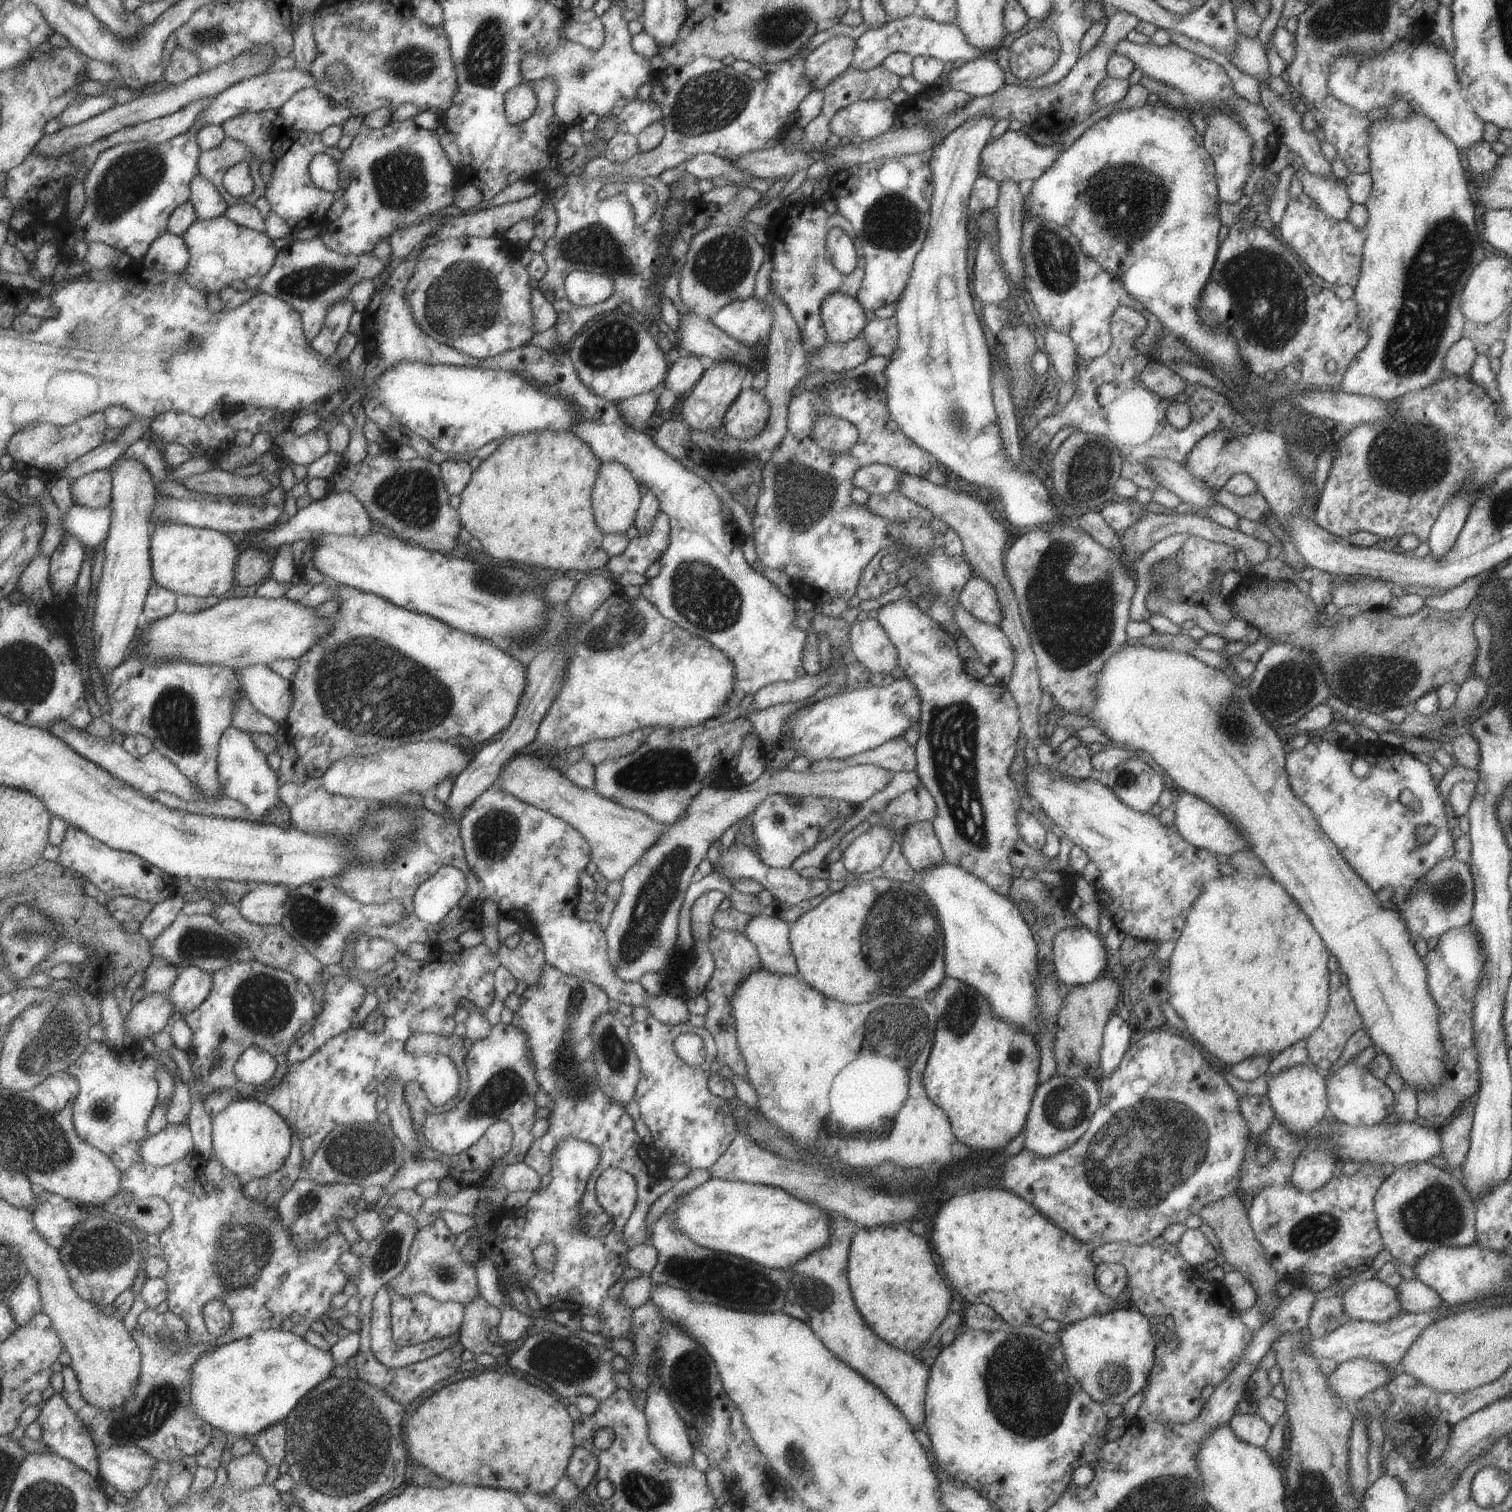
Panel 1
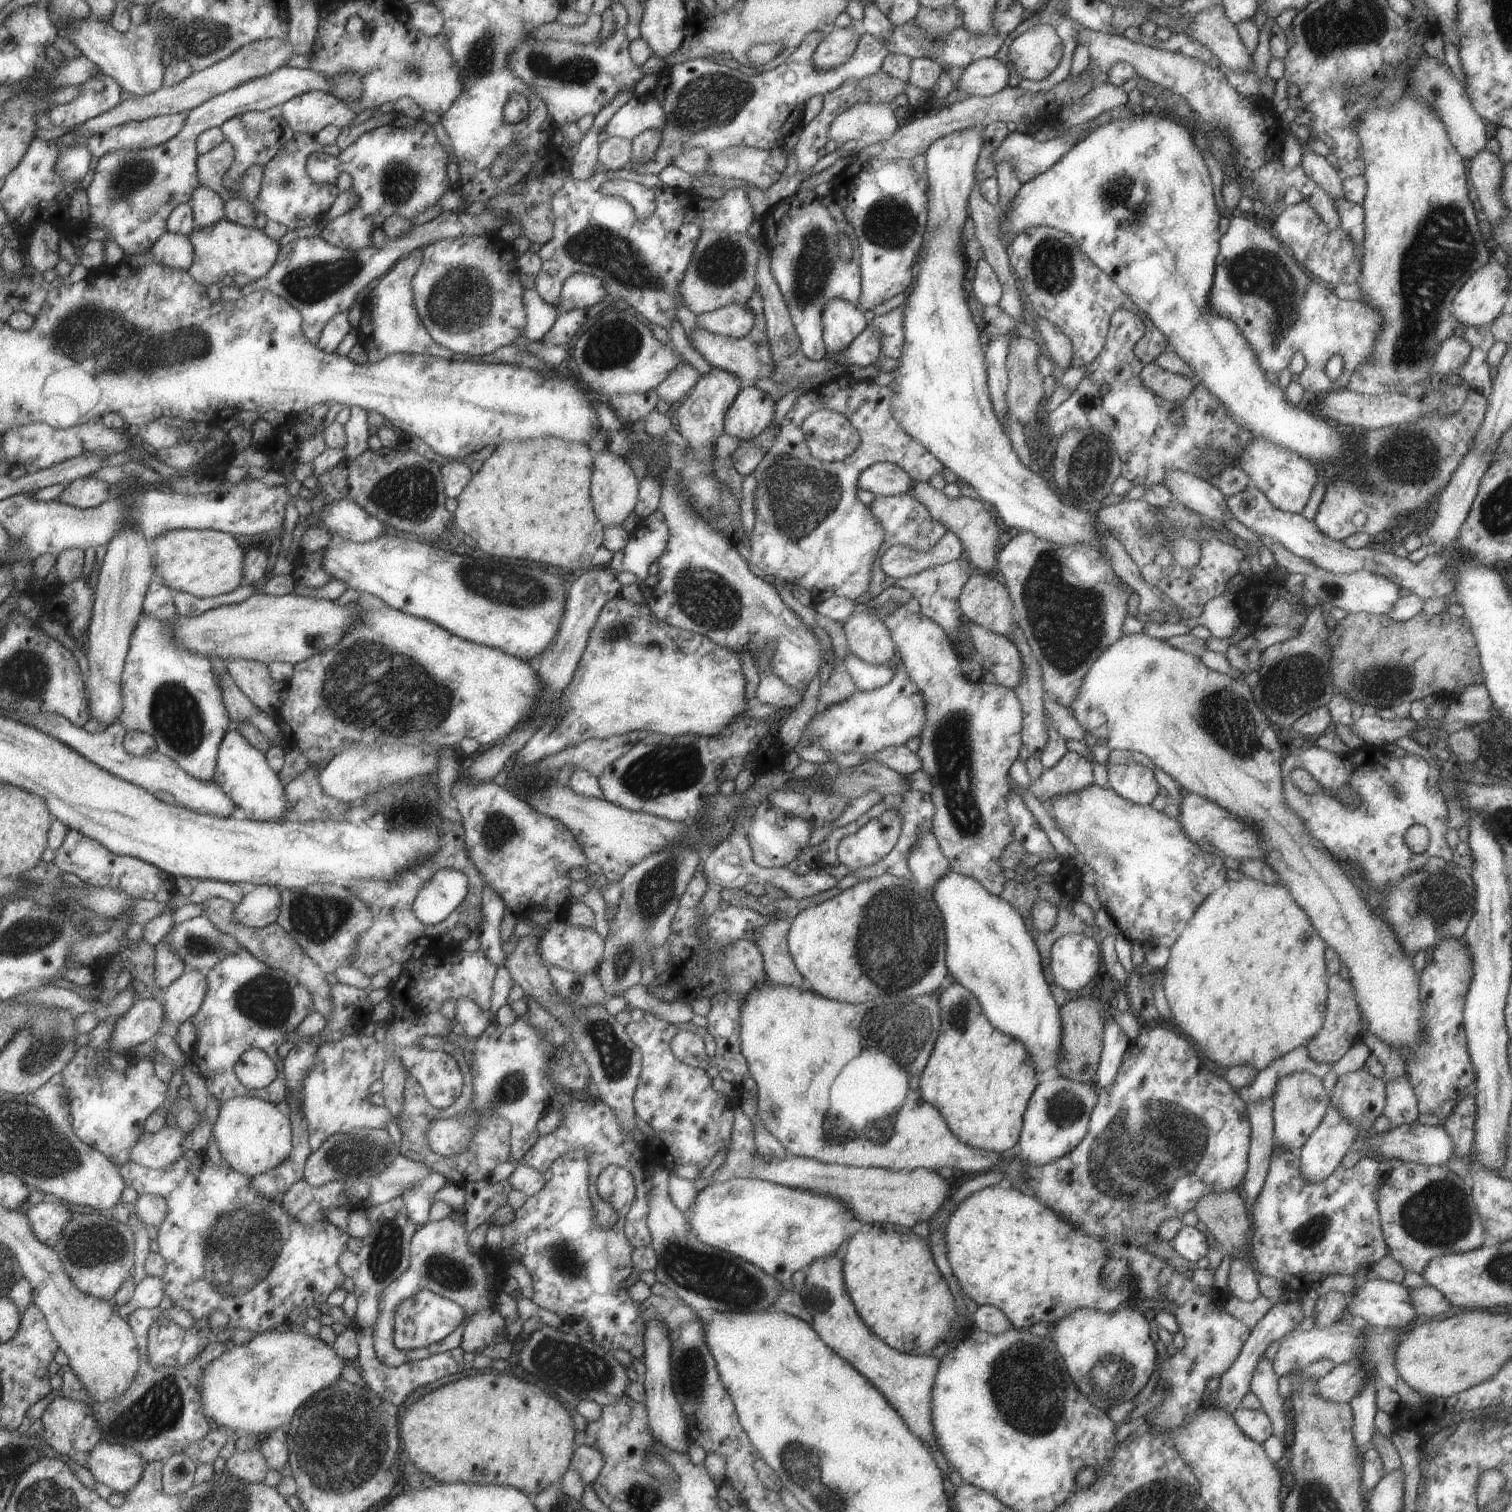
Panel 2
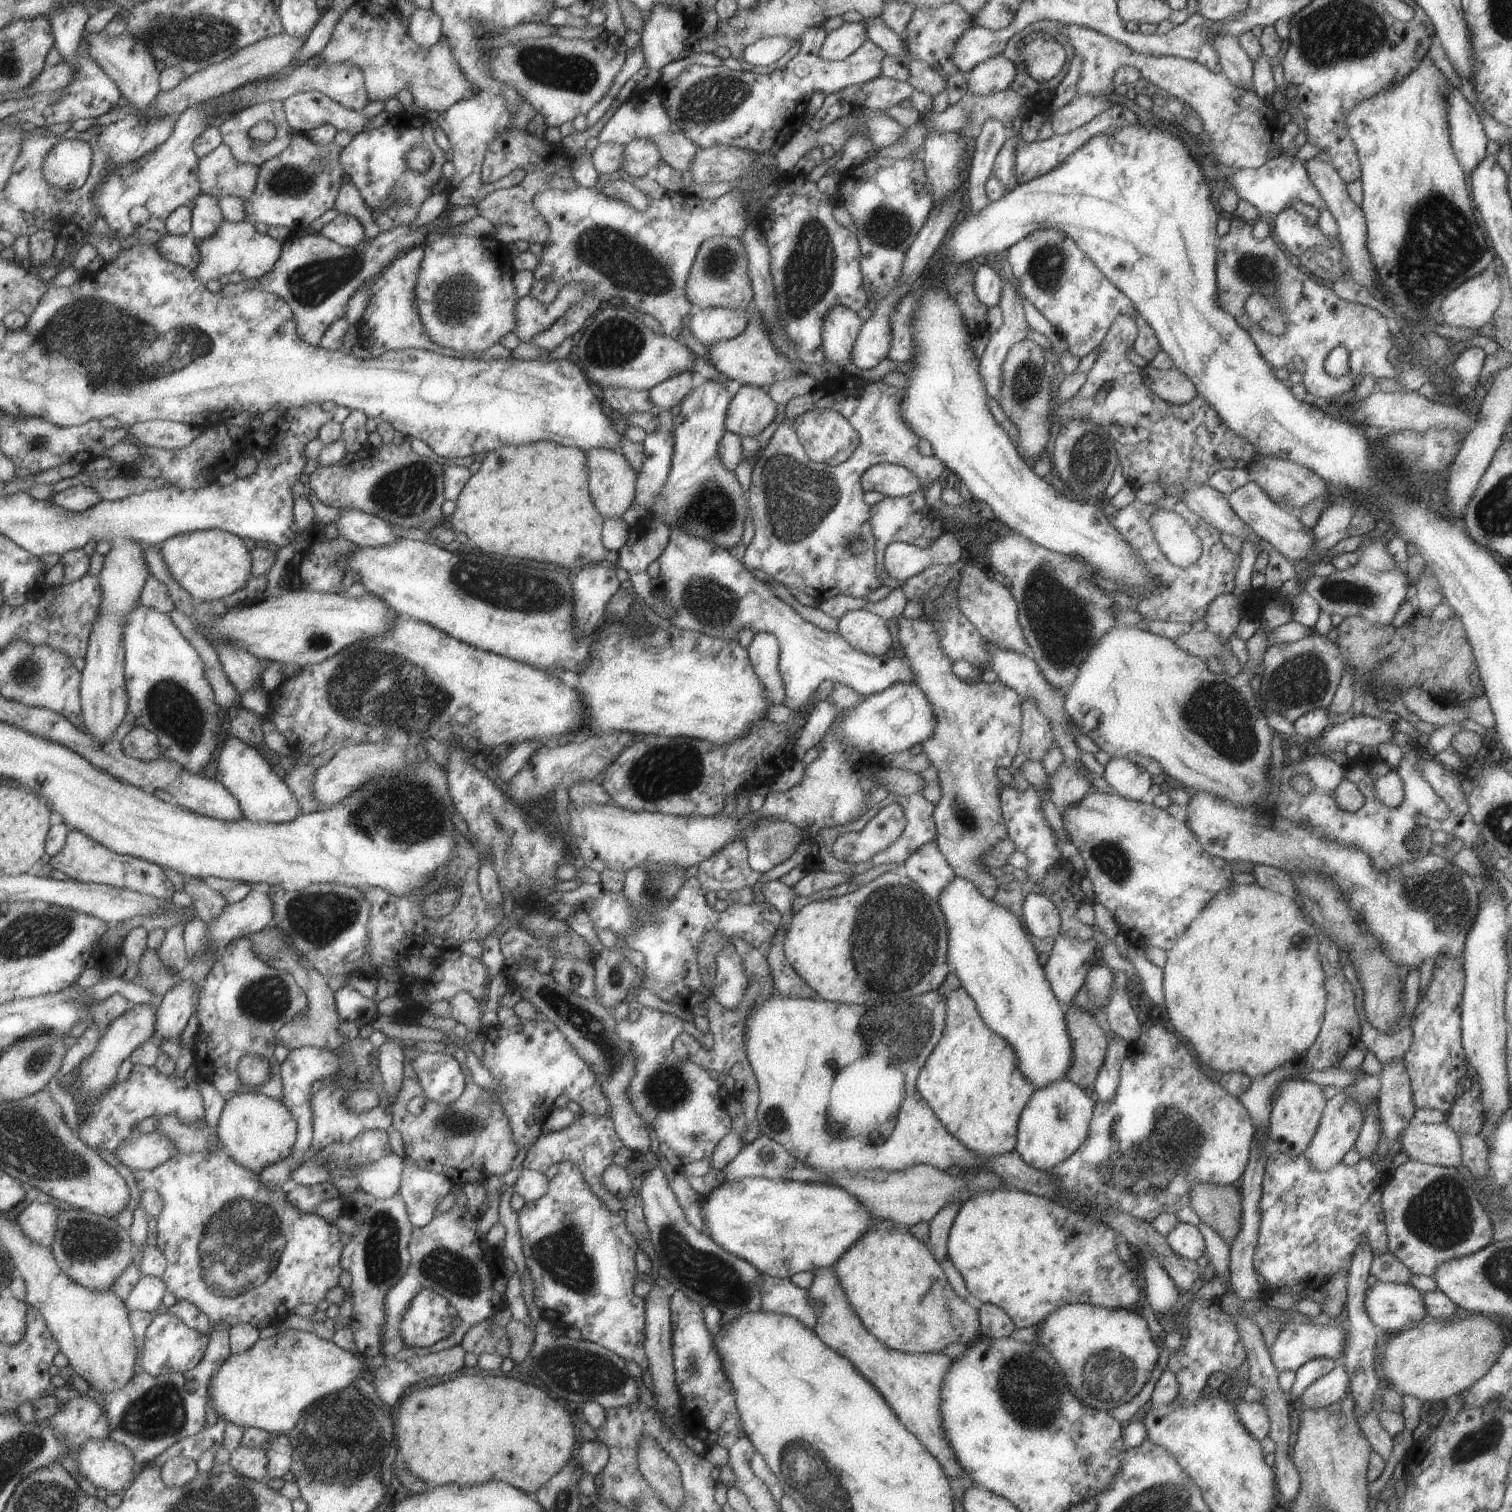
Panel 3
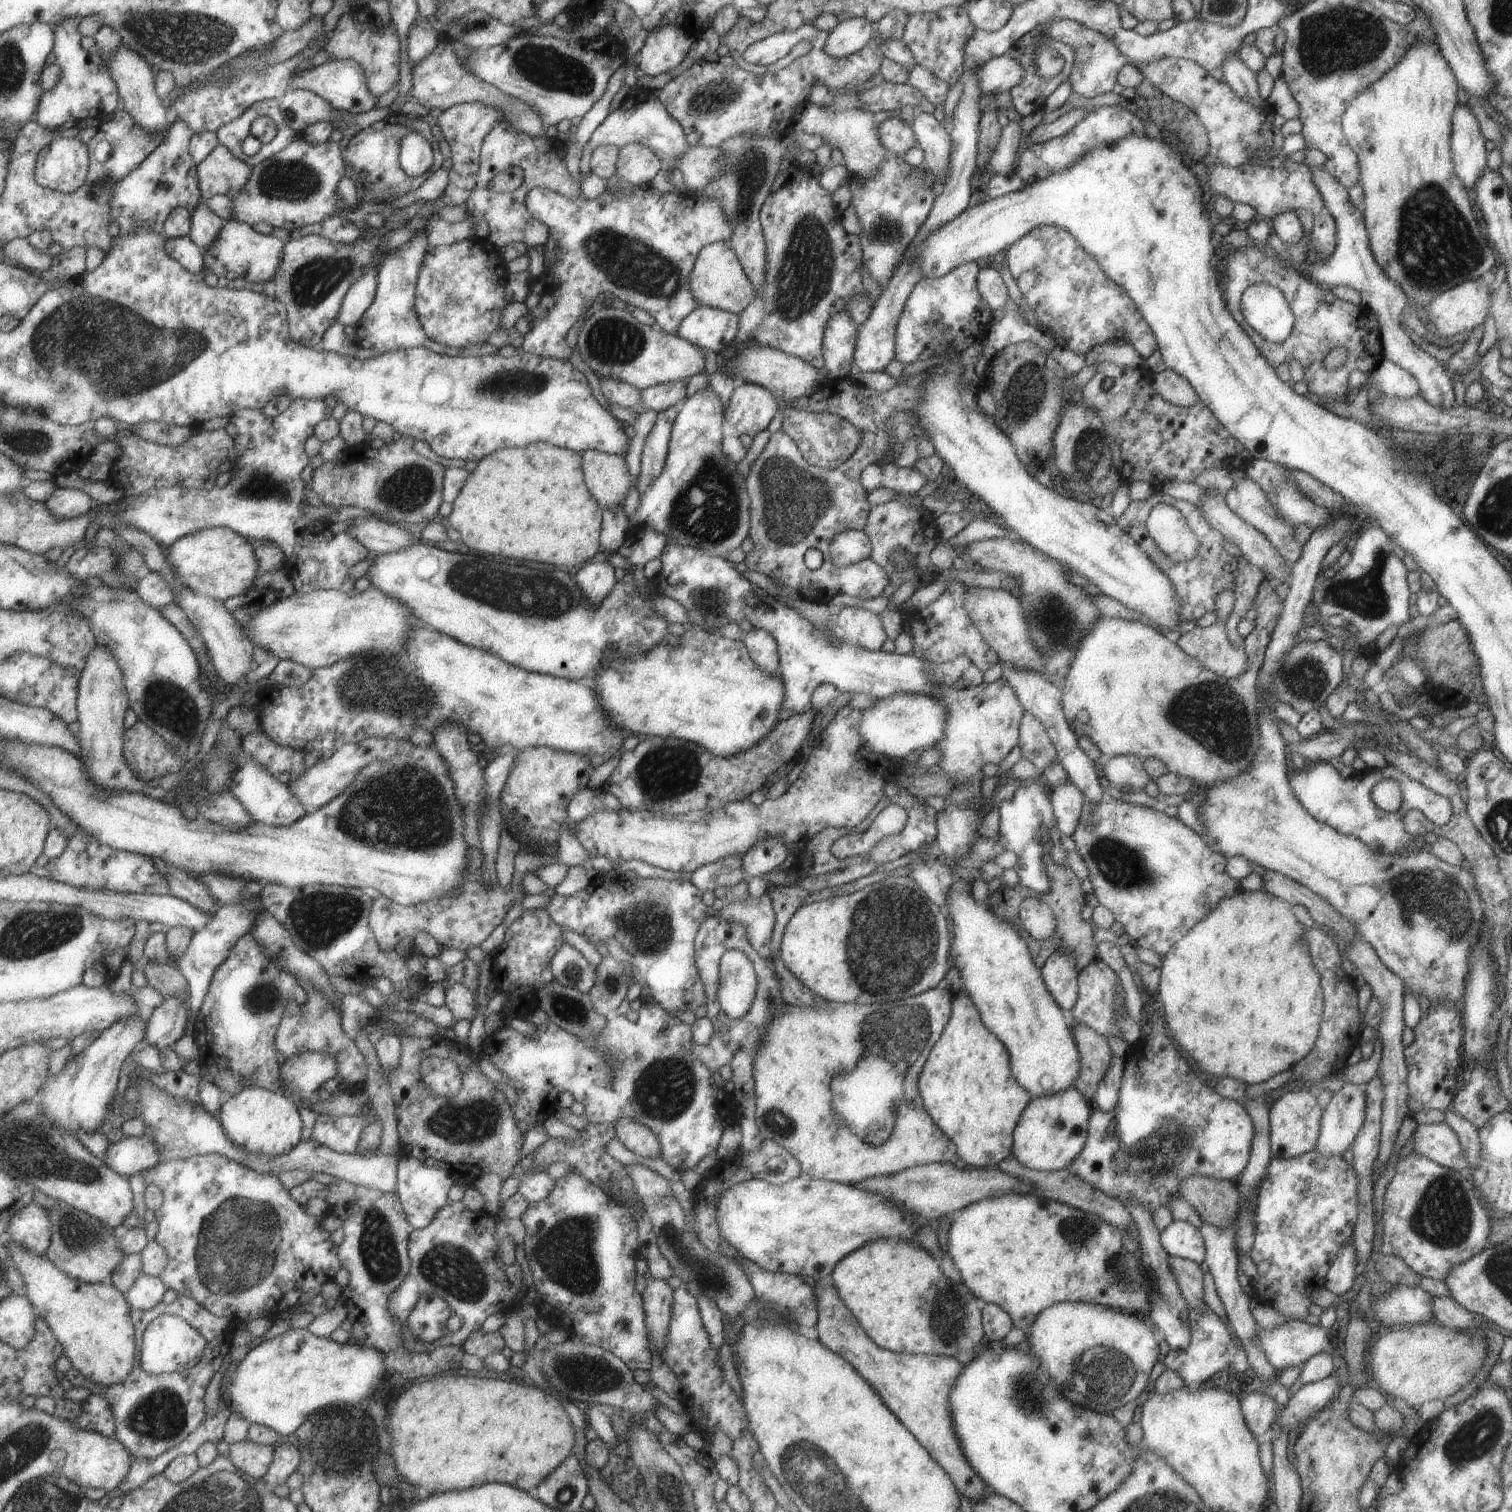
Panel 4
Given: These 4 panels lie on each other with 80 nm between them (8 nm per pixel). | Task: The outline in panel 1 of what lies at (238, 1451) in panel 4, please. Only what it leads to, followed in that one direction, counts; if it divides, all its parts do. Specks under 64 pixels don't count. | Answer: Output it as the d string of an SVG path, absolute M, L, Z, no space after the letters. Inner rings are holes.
M254 1450L240 1457L233 1457L223 1467L228 1484L237 1491L244 1491L264 1484L268 1464Z

